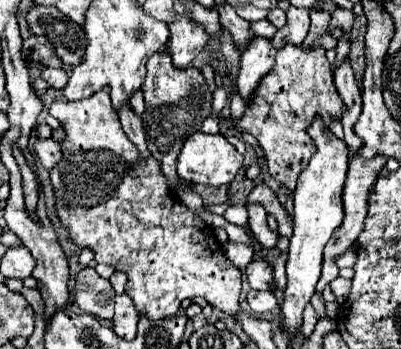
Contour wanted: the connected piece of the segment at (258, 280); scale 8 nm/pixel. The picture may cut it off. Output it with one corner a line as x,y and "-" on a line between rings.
250,261
250,265
246,267
246,277
252,289
272,291
270,283
274,281
274,271
266,261

